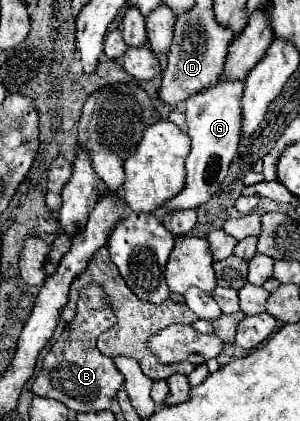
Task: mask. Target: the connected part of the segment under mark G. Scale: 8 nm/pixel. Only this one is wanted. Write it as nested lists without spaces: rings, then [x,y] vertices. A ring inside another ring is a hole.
[[[226,80],[218,82],[212,88],[190,96],[184,102],[184,114],[188,122],[188,136],[192,140],[192,152],[186,158],[186,186],[180,194],[176,194],[168,204],[160,206],[162,214],[170,214],[176,210],[192,210],[206,204],[220,188],[222,180],[228,174],[230,162],[238,150],[240,142],[240,126],[242,126],[242,110],[240,110],[240,96],[242,96],[244,82]]]

